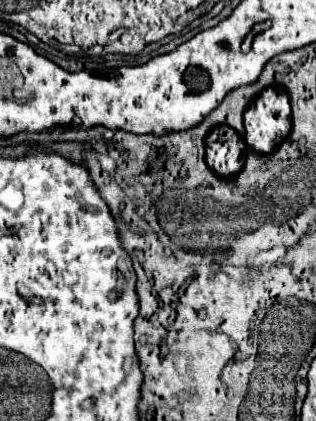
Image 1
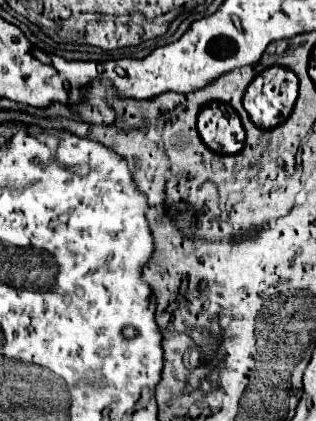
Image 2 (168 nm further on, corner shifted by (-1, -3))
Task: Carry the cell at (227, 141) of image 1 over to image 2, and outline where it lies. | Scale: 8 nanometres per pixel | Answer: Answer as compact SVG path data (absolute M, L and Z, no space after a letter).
M210 103L198 115L202 141L218 155L236 155L244 149L244 127L232 107Z

